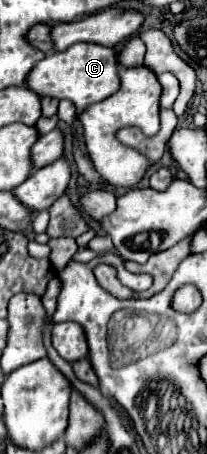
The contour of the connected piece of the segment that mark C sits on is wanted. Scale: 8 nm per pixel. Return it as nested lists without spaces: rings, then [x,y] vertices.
[[[77,42],[63,52],[55,52],[55,54],[45,56],[27,76],[27,86],[33,88],[39,96],[51,96],[51,98],[59,98],[59,100],[67,98],[75,104],[77,108],[75,128],[79,140],[78,145],[85,154],[88,154],[88,151],[79,115],[89,104],[101,102],[119,90],[119,82],[121,82],[119,80],[119,66],[121,64],[119,64],[117,52],[113,48],[101,46],[101,44]]]

